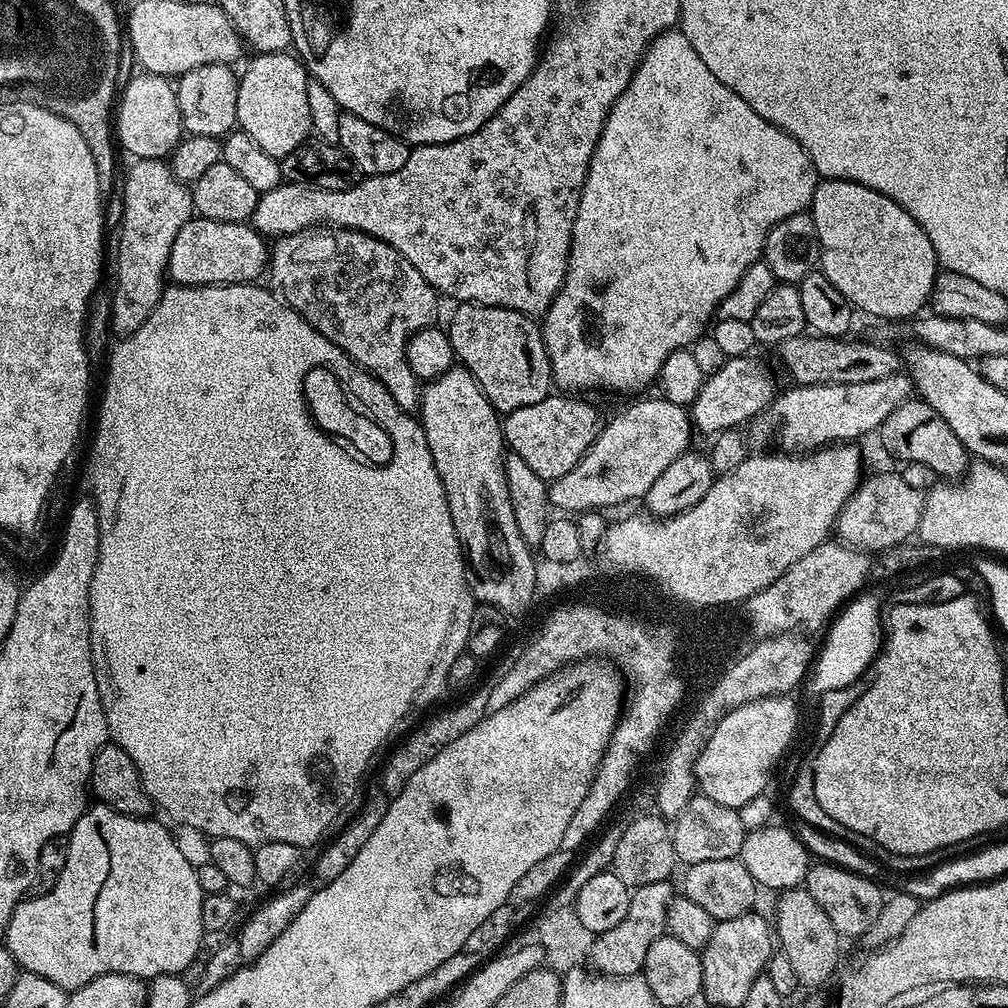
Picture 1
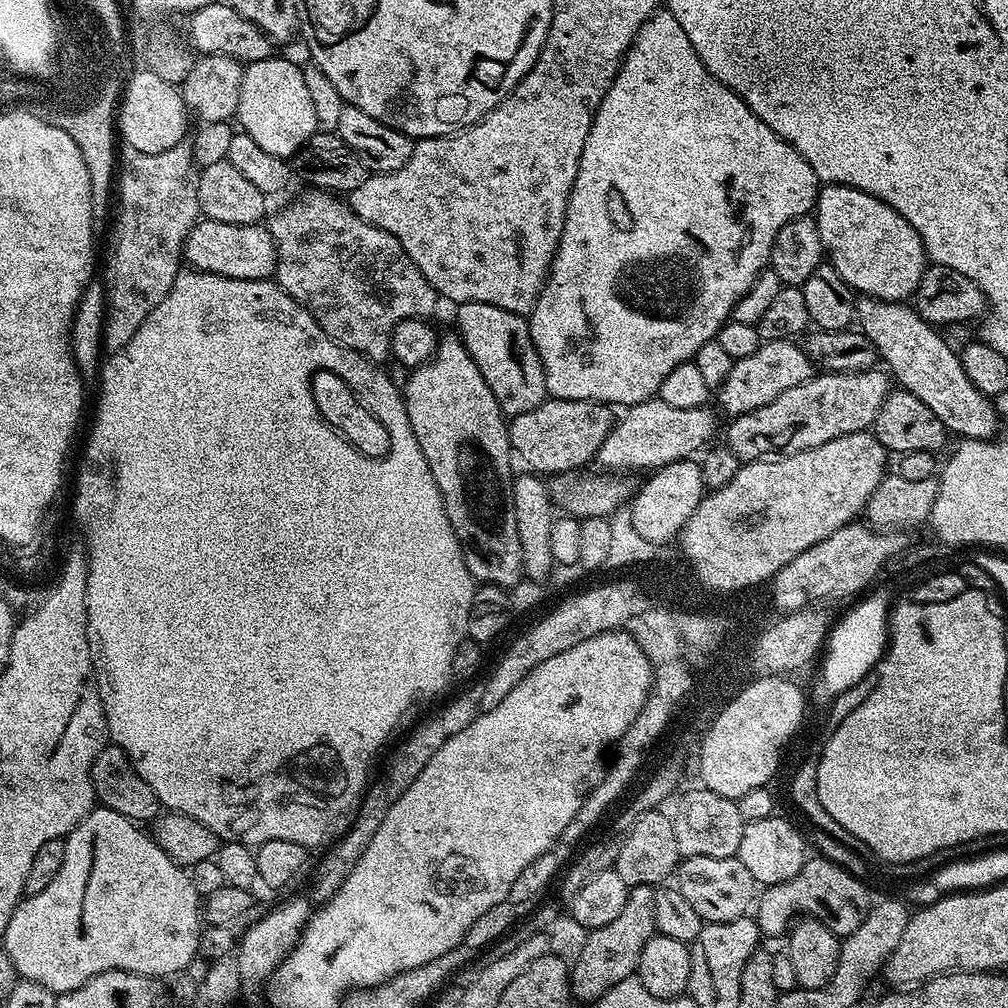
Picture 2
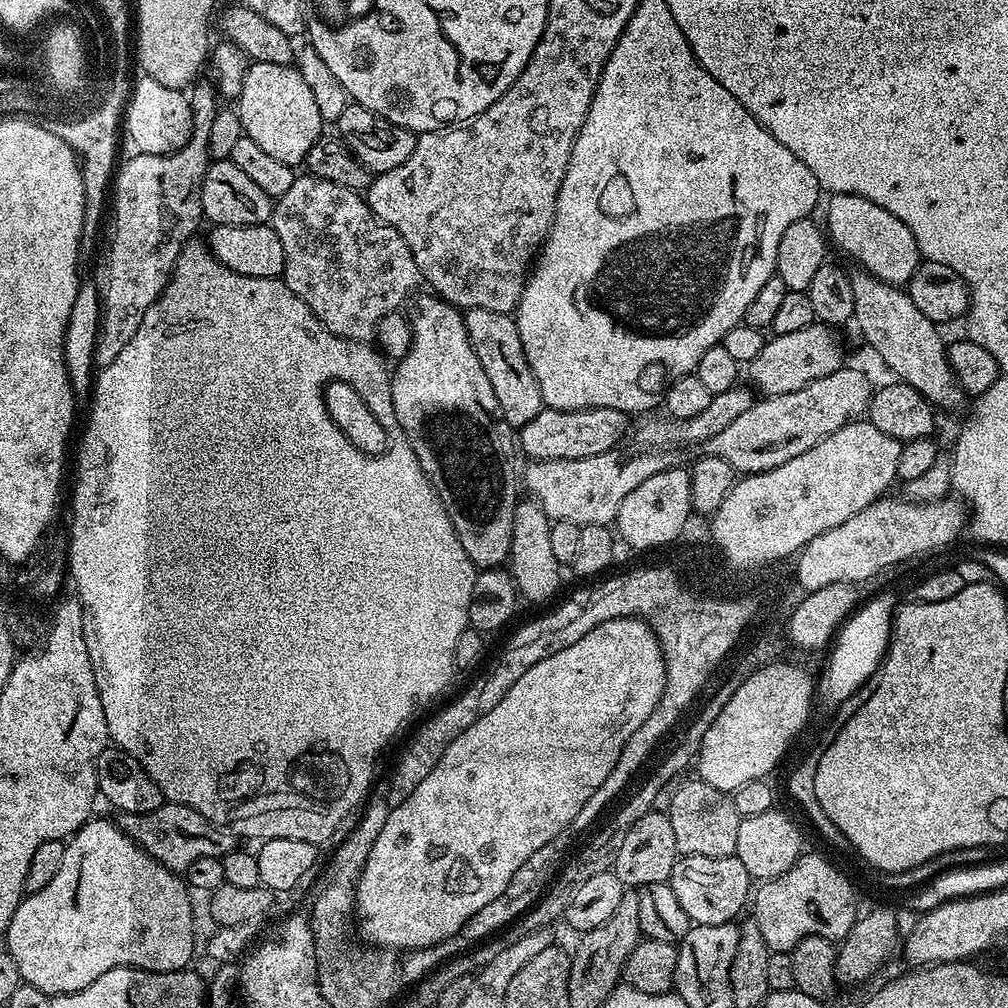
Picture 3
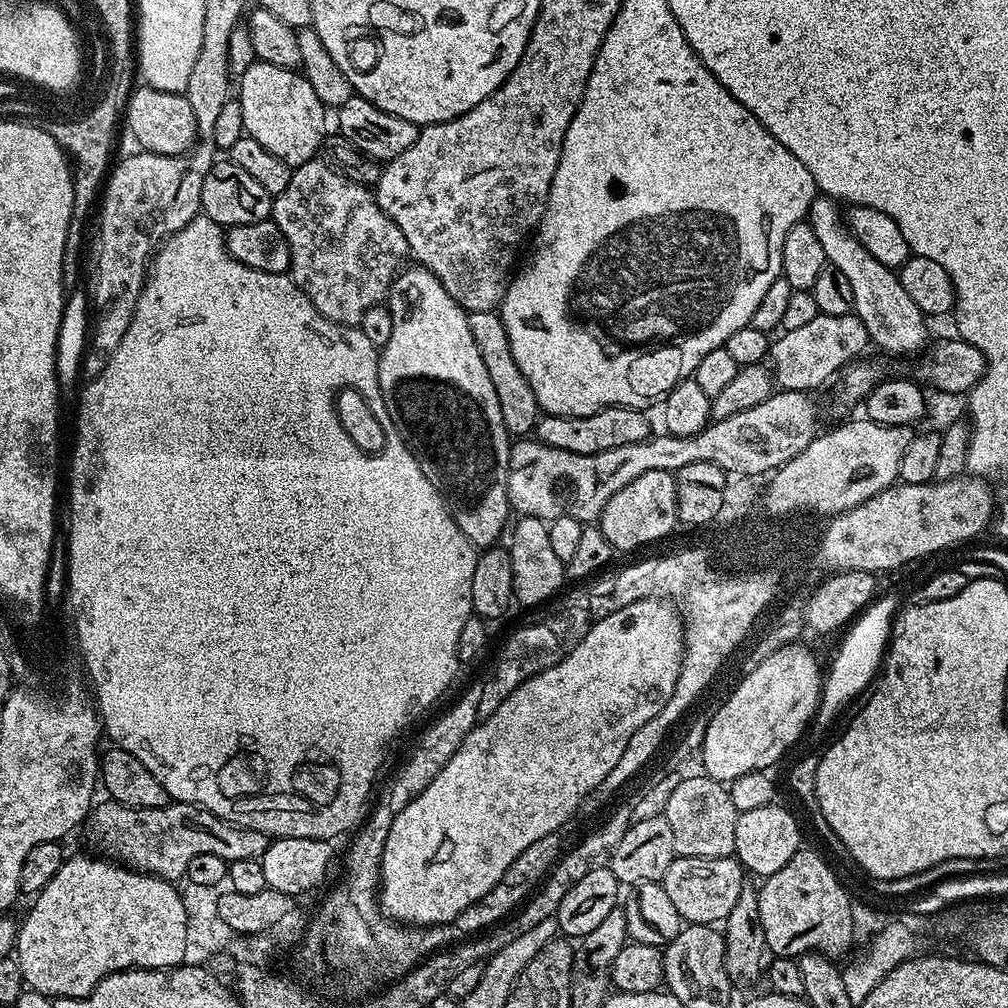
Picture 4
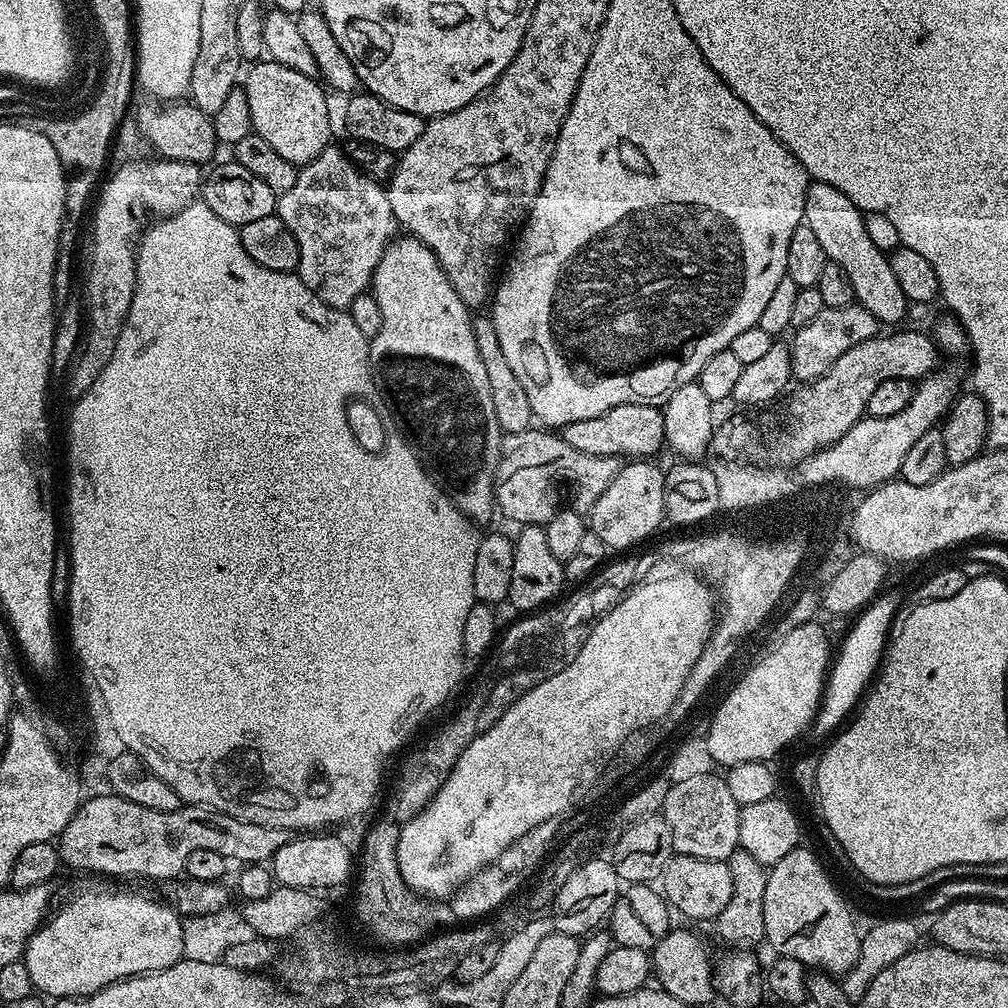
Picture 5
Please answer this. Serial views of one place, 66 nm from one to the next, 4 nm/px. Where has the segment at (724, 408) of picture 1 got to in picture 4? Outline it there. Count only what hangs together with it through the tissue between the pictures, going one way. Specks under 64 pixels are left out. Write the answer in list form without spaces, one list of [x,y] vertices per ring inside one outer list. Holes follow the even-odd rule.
[[[821,314],[798,330],[781,331],[771,341],[770,367],[775,383],[783,391],[811,393],[812,388],[822,387],[836,371],[837,375],[857,358],[863,357],[860,355],[867,348],[870,348],[868,331],[857,316]]]

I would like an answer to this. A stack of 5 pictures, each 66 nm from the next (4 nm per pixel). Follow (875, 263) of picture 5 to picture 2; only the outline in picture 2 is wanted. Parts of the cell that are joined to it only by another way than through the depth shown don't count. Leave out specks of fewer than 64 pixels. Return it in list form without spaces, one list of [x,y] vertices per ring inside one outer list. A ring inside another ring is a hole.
[[[860,298],[856,302],[856,320],[859,331],[864,332],[866,338],[870,338],[870,342],[876,347],[877,357],[882,361],[883,367],[894,377],[895,383],[897,380],[900,383],[897,385],[903,391],[914,394],[914,398],[918,398],[918,402],[926,402],[926,406],[930,406],[931,412],[938,417],[938,422],[942,422],[945,430],[951,435],[953,432],[956,438],[966,440],[989,439],[993,433],[991,431],[996,424],[998,425],[995,403],[989,397],[983,396],[974,386],[974,382],[970,382],[970,378],[966,378],[966,370],[962,370],[962,362],[957,349],[955,347],[952,349],[936,333],[939,331],[916,313],[915,307],[895,300]]]

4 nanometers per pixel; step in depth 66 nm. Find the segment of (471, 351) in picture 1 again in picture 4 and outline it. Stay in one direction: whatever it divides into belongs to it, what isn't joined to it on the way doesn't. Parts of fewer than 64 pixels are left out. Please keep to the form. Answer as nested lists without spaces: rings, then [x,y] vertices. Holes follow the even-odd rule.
[[[469,312],[468,321],[470,334],[474,334],[474,342],[478,342],[478,354],[482,354],[482,363],[486,365],[486,374],[490,374],[490,382],[494,382],[494,394],[498,394],[502,422],[509,437],[527,437],[540,420],[542,409],[538,398],[534,398],[534,390],[530,390],[530,382],[526,382],[526,374],[522,374],[522,370],[518,370],[518,362],[514,362],[504,323],[496,312]]]

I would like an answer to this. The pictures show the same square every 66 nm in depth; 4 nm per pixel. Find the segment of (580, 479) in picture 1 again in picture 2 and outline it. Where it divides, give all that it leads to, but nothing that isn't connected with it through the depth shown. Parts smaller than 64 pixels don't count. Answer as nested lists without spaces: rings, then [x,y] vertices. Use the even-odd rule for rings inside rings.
[[[659,398],[631,405],[625,411],[628,413],[613,423],[606,442],[602,442],[598,457],[598,464],[601,464],[599,467],[616,474],[632,474],[628,472],[648,474],[670,462],[695,457],[696,451],[699,453],[701,449],[715,441],[712,439],[716,436],[717,413],[715,411],[712,413],[710,409],[708,406],[679,408],[670,406]]]

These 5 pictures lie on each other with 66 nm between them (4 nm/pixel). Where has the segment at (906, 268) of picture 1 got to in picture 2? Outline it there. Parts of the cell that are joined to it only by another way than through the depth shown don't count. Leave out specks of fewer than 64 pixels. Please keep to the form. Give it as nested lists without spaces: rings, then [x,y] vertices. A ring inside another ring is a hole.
[[[825,184],[816,197],[814,219],[818,234],[822,234],[827,263],[852,287],[853,292],[864,298],[897,302],[915,297],[916,287],[918,282],[922,282],[922,274],[929,259],[918,230],[914,230],[914,226],[910,226],[910,222],[906,222],[906,218],[902,218],[894,206],[886,206],[886,202],[874,198],[874,194],[866,194],[845,184]]]

